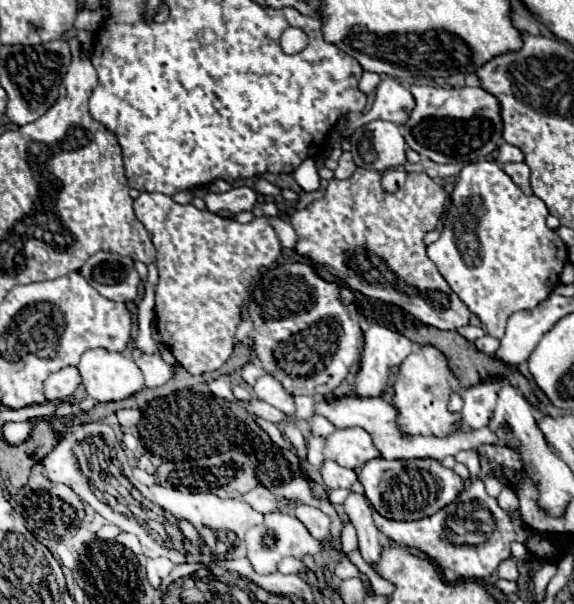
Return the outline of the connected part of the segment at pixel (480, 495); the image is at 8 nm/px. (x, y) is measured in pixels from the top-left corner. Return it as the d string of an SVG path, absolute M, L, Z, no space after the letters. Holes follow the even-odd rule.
M472 479L454 503L450 503L448 507L440 509L438 513L424 517L420 521L386 519L374 509L372 509L372 517L374 517L374 525L378 527L378 531L382 531L396 545L420 549L432 561L436 561L442 577L448 583L456 583L462 579L476 579L476 581L488 579L490 575L494 575L498 565L510 557L510 543L512 541L520 541L526 545L528 551L532 551L528 525L522 519L512 521L512 517L504 509L498 507L496 499L486 493L484 483L480 479ZM480 509L484 509L484 511L480 511ZM446 523L466 523L464 525L466 533L458 535L458 533L446 529Z

